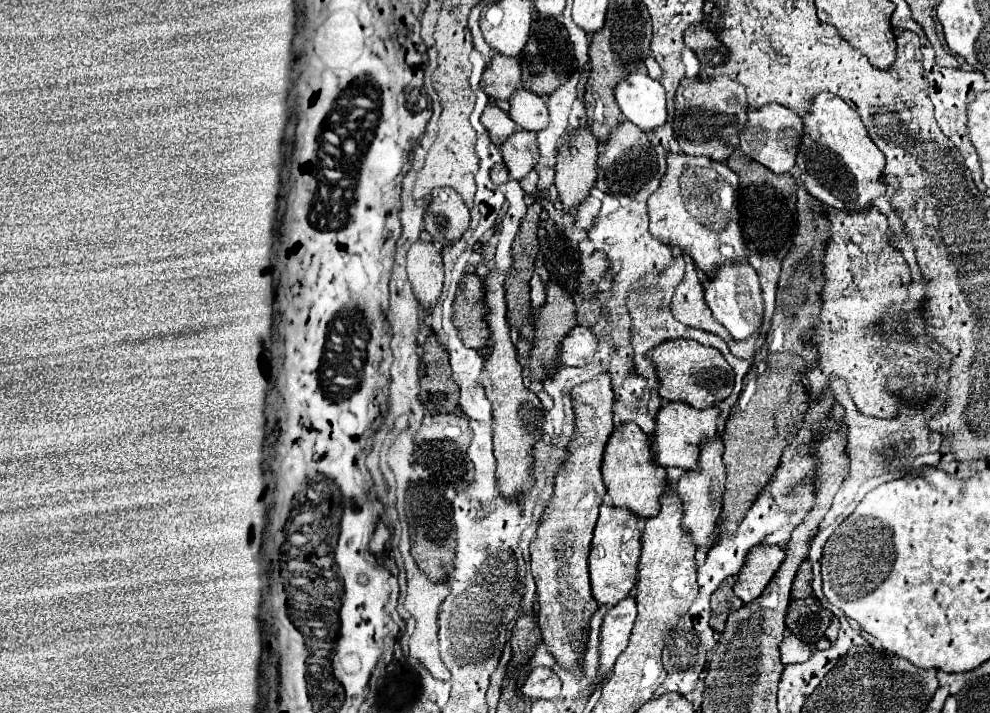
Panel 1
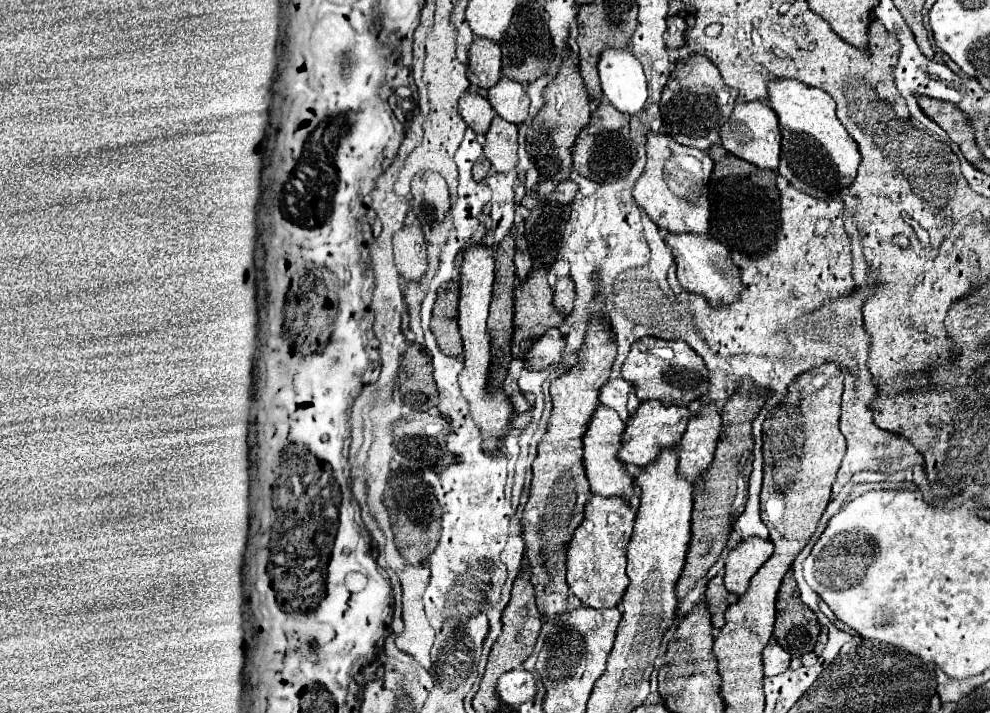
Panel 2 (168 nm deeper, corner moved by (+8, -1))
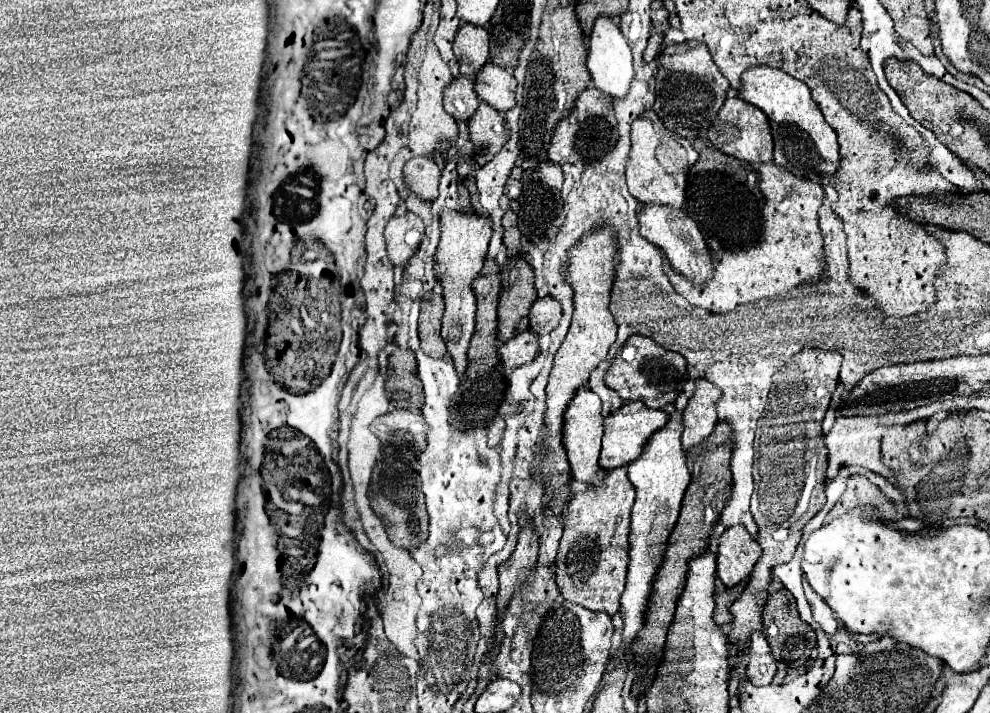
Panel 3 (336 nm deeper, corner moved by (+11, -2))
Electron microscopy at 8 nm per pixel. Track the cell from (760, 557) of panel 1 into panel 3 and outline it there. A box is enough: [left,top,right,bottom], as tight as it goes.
[716,526,760,588]

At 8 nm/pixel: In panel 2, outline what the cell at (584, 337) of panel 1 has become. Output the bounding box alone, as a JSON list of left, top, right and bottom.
[525,329,563,371]

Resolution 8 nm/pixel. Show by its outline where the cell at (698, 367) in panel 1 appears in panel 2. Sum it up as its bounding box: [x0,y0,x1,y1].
[621,337,707,405]

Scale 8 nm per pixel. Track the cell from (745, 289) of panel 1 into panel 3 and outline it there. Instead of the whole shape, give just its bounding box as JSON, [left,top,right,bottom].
[638,206,714,286]

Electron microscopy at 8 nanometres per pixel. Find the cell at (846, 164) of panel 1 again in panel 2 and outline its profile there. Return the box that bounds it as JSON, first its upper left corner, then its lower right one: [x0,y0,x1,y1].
[767,79,859,199]

